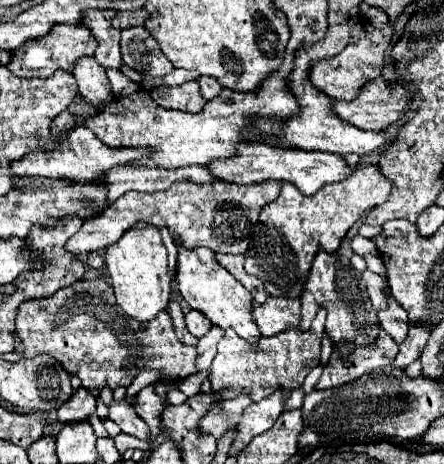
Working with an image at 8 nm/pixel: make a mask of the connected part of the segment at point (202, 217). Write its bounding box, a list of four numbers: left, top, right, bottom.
[66,180,280,256]

